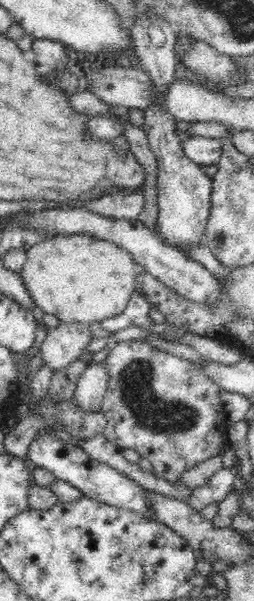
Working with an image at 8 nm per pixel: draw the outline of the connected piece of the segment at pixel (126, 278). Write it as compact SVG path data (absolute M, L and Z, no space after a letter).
M56 235L33 245L27 250L27 262L19 275L35 304L47 314L54 314L63 323L82 322L95 326L106 318L121 314L131 300L136 289L136 276L139 268L135 259L126 250L119 248L114 242L101 240L96 236Z

